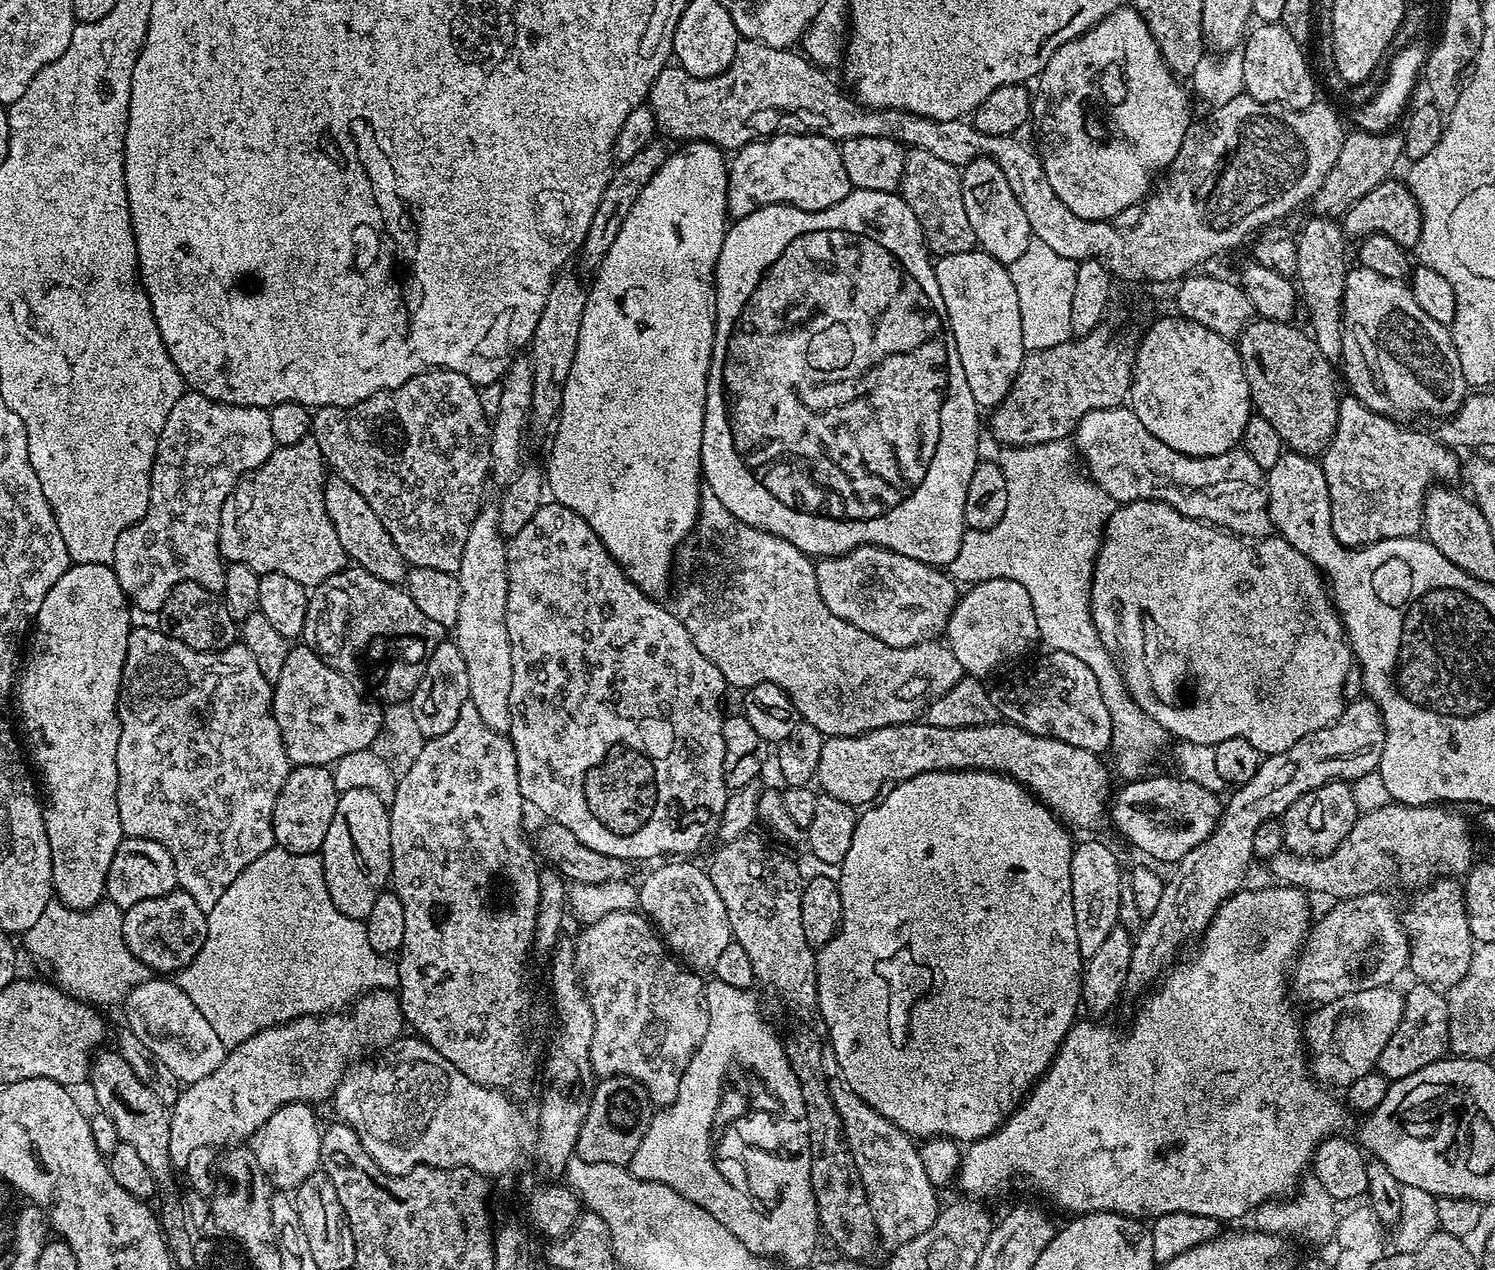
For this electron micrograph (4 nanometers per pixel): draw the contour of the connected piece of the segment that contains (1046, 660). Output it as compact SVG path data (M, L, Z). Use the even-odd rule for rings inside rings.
M1051 650L1043 654L1033 664L1021 663L1016 666L1021 668L1014 669L1005 680L993 683L988 690L990 702L1007 723L1022 726L1030 734L1058 738L1097 754L1107 753L1112 747L1112 723L1098 691L1098 678L1074 654Z

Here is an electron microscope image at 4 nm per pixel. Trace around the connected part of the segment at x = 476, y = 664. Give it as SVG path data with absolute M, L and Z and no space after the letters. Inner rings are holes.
M481 507L470 526L470 535L466 537L466 550L462 550L458 573L462 602L458 605L454 642L458 650L462 650L466 674L470 674L470 703L478 710L482 722L490 726L490 730L502 733L507 733L510 726L511 646L510 634L506 630L507 552L506 537L500 532L499 507Z

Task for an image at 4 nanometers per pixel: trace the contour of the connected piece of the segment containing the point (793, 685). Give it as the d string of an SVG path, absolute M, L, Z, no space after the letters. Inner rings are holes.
M711 494L701 495L700 513L696 519L696 525L676 549L674 580L675 583L680 583L677 588L676 585L674 588L676 617L680 619L682 626L686 626L690 638L694 638L694 646L698 646L698 650L702 650L702 654L706 654L706 658L718 666L718 670L724 675L725 685L745 690L758 686L762 682L774 682L774 686L782 686L782 690L786 690L786 694L794 702L801 721L817 728L825 738L857 736L863 732L878 730L882 726L891 724L911 724L919 717L916 716L919 712L921 715L922 705L925 702L931 702L936 697L946 694L946 690L950 690L950 686L954 686L966 674L962 662L958 662L958 658L954 658L951 647L947 643L925 642L909 648L886 646L886 642L866 634L866 630L858 630L858 626L838 618L838 614L831 612L830 606L826 606L826 602L822 602L822 594L818 594L816 565L805 552L798 550L798 546L786 542L786 538L778 538L774 534L763 532L734 518L734 514L730 514L730 510L726 510L726 506L722 506L722 502L718 502L718 498L714 498Z

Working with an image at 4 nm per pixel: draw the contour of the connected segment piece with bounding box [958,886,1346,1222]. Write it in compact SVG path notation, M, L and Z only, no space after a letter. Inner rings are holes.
M1272 886L1276 888L1256 888L1253 892L1249 890L1241 890L1235 892L1232 897L1227 900L1216 911L1216 917L1209 922L1208 928L1204 931L1204 935L1199 937L1198 945L1200 949L1193 954L1189 960L1181 959L1179 963L1175 965L1147 993L1148 1001L1140 1008L1140 1013L1132 1020L1132 1025L1128 1028L1128 1033L1125 1036L1119 1036L1112 1028L1107 1028L1106 1025L1100 1024L1104 1022L1097 1022L1095 1019L1084 1018L1077 1019L1076 1023L1073 1024L1072 1029L1066 1034L1066 1038L1062 1042L1062 1046L1058 1050L1058 1054L1052 1059L1052 1064L1045 1070L1043 1076L1032 1085L1031 1092L1028 1093L1024 1098L1024 1103L1013 1112L1012 1117L1003 1124L994 1134L990 1134L986 1138L981 1140L971 1141L963 1149L960 1157L960 1171L958 1173L958 1185L960 1184L961 1193L967 1194L972 1198L984 1198L980 1196L996 1196L999 1192L1004 1192L1016 1179L1021 1176L1026 1183L1032 1188L1037 1188L1044 1196L1049 1196L1058 1207L1064 1212L1072 1212L1068 1214L1083 1214L1085 1212L1113 1212L1114 1214L1122 1214L1123 1216L1134 1216L1137 1218L1155 1218L1162 1214L1174 1214L1175 1212L1181 1212L1182 1214L1202 1214L1206 1218L1214 1218L1221 1222L1227 1222L1227 1220L1236 1220L1239 1218L1247 1217L1253 1208L1258 1207L1262 1203L1271 1201L1273 1198L1284 1198L1287 1192L1292 1192L1296 1188L1296 1183L1300 1180L1300 1175L1303 1172L1309 1171L1312 1163L1312 1155L1316 1153L1316 1148L1320 1145L1323 1140L1335 1137L1336 1132L1344 1124L1344 1112L1346 1108L1343 1103L1340 1104L1331 1096L1329 1089L1325 1085L1319 1083L1315 1076L1310 1074L1310 1060L1306 1055L1306 1045L1304 1043L1304 1030L1302 1027L1301 1017L1296 1017L1292 1013L1292 1004L1288 1001L1290 999L1290 969L1293 967L1294 961L1297 959L1297 955L1301 948L1304 947L1305 936L1308 935L1310 929L1310 921L1313 919L1312 912L1308 909L1309 897L1306 895L1302 888L1289 888L1287 886Z

